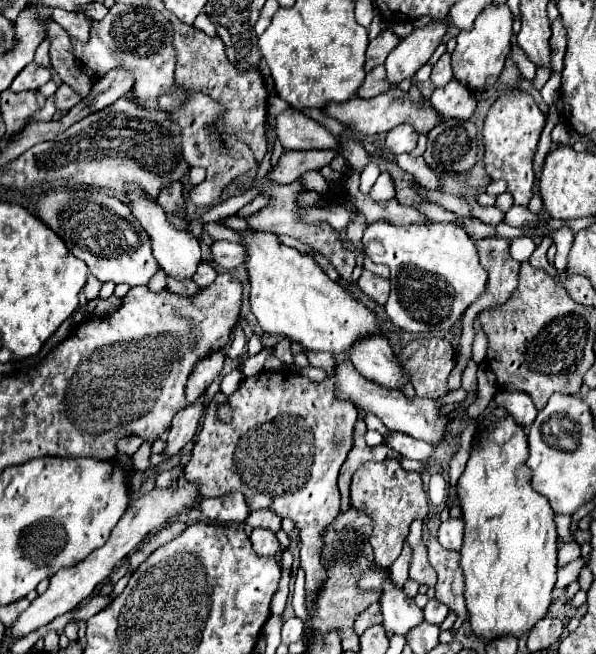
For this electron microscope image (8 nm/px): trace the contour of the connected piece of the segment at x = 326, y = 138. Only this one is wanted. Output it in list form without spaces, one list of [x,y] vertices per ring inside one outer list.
[[[285,109],[275,119],[277,137],[285,149],[335,149],[337,139],[299,109]]]

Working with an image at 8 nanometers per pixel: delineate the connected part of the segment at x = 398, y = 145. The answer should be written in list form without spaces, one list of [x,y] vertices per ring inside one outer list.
[[[399,125],[395,129],[391,129],[387,133],[387,139],[385,139],[385,149],[387,153],[391,155],[401,155],[401,153],[409,153],[415,149],[417,145],[417,137],[419,133],[415,131],[413,125]]]

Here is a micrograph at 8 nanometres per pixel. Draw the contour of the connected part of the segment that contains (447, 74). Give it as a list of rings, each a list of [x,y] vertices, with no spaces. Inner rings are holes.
[[[443,53],[441,59],[433,65],[433,73],[431,73],[431,81],[435,83],[435,87],[443,87],[453,79],[453,69],[451,69],[451,53]]]

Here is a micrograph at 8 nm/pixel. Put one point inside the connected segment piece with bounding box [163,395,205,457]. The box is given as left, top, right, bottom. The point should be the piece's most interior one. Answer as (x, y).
(184, 426)

